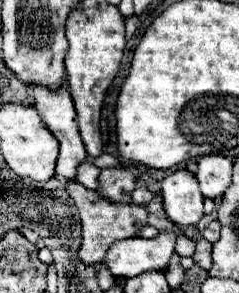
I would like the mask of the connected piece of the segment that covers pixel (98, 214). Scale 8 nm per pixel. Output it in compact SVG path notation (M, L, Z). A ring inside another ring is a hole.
M68 181L66 191L74 199L78 213L80 213L80 221L82 221L82 245L78 249L78 255L84 265L102 263L104 255L108 253L112 243L138 235L138 231L142 231L142 227L146 225L146 209L144 207L130 205L130 203L128 205L110 203L104 197L100 197L100 193L86 189L78 181Z

